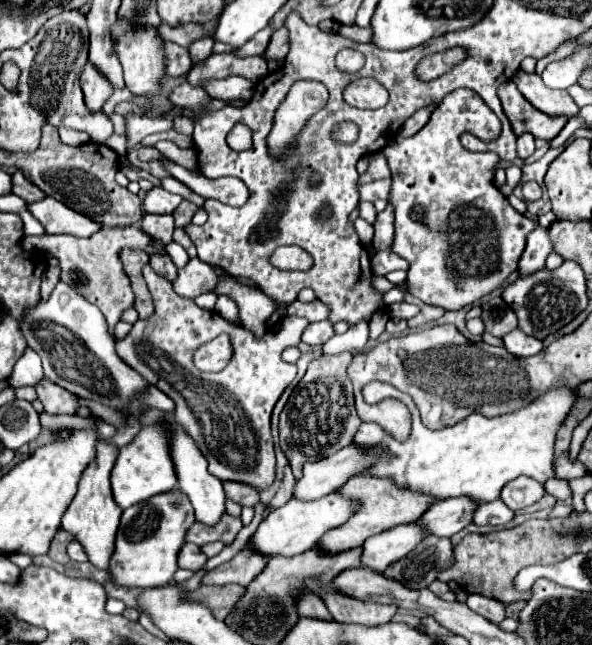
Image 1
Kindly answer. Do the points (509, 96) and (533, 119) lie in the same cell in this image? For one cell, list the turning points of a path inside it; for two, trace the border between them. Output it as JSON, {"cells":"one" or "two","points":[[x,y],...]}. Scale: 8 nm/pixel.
{"cells":"one","points":[[524,104]]}

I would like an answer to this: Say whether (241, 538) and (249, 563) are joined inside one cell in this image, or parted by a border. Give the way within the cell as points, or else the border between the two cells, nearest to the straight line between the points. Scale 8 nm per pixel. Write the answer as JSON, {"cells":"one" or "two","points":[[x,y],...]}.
{"cells":"two","points":[[206,572],[218,568],[224,562],[230,562],[234,556],[237,556],[244,549]]}

